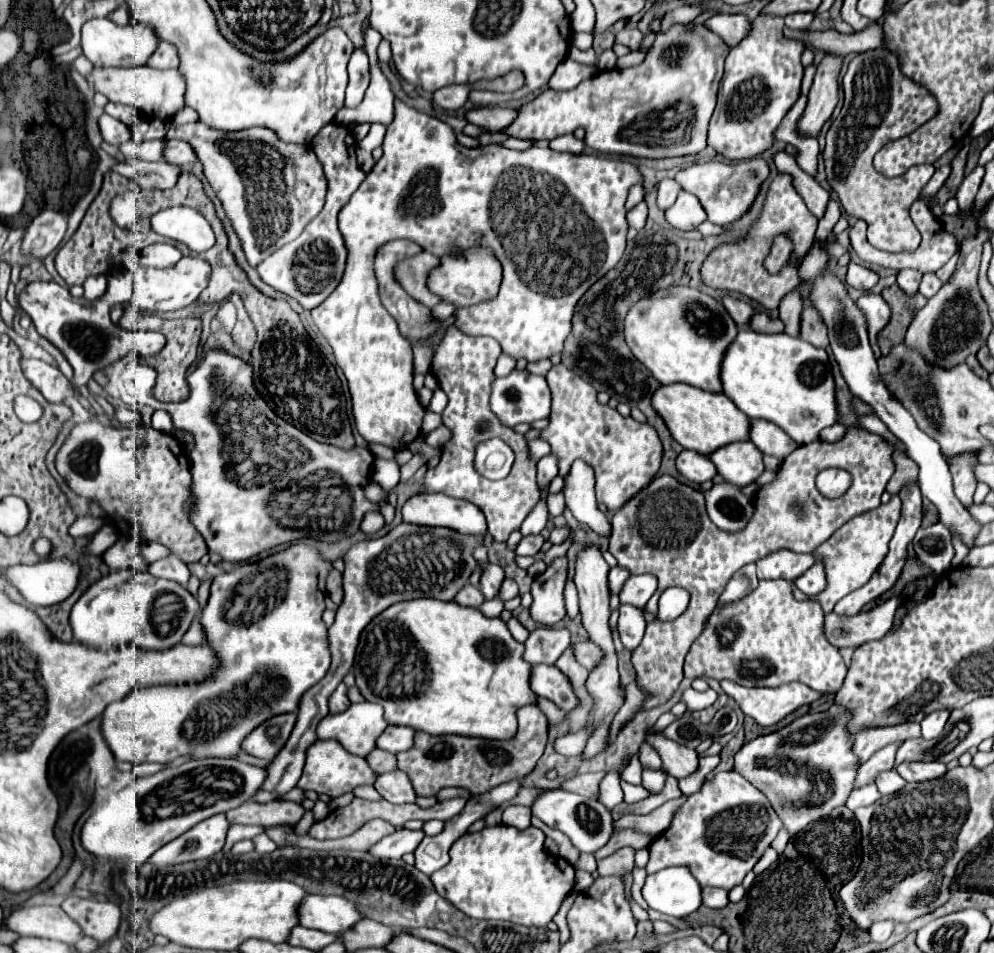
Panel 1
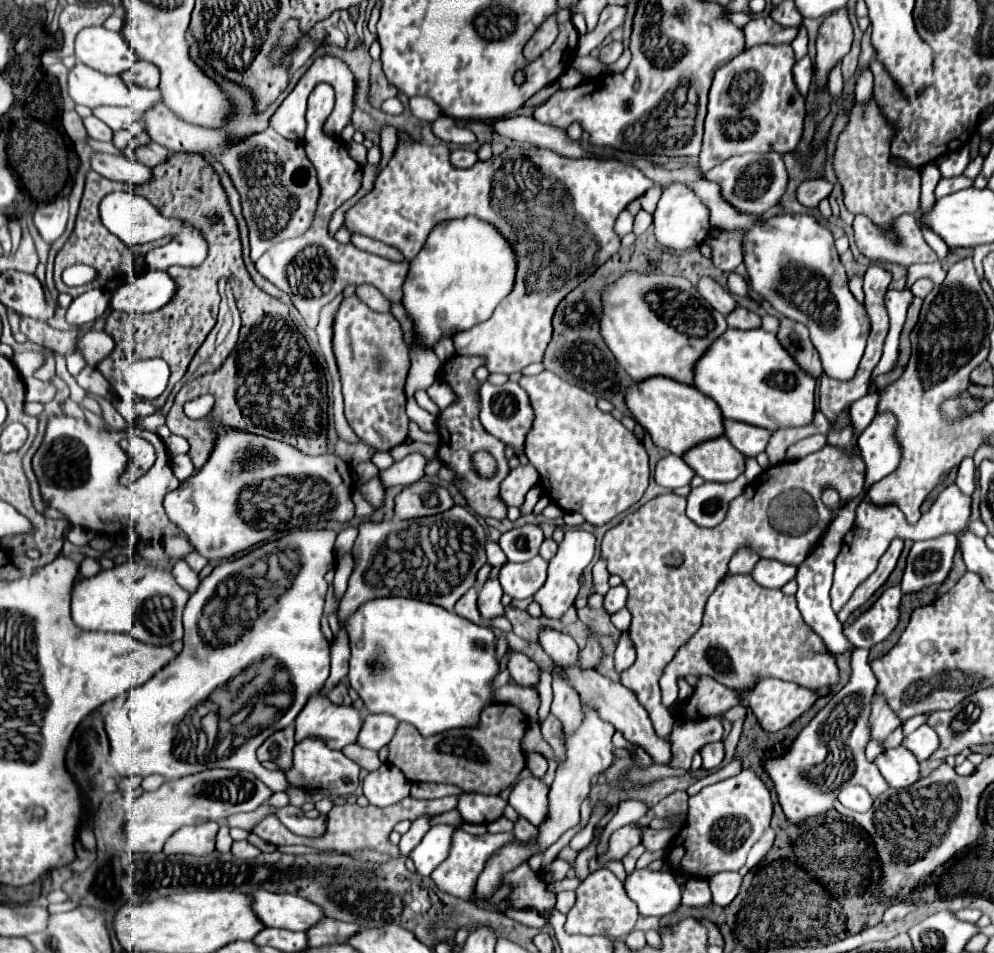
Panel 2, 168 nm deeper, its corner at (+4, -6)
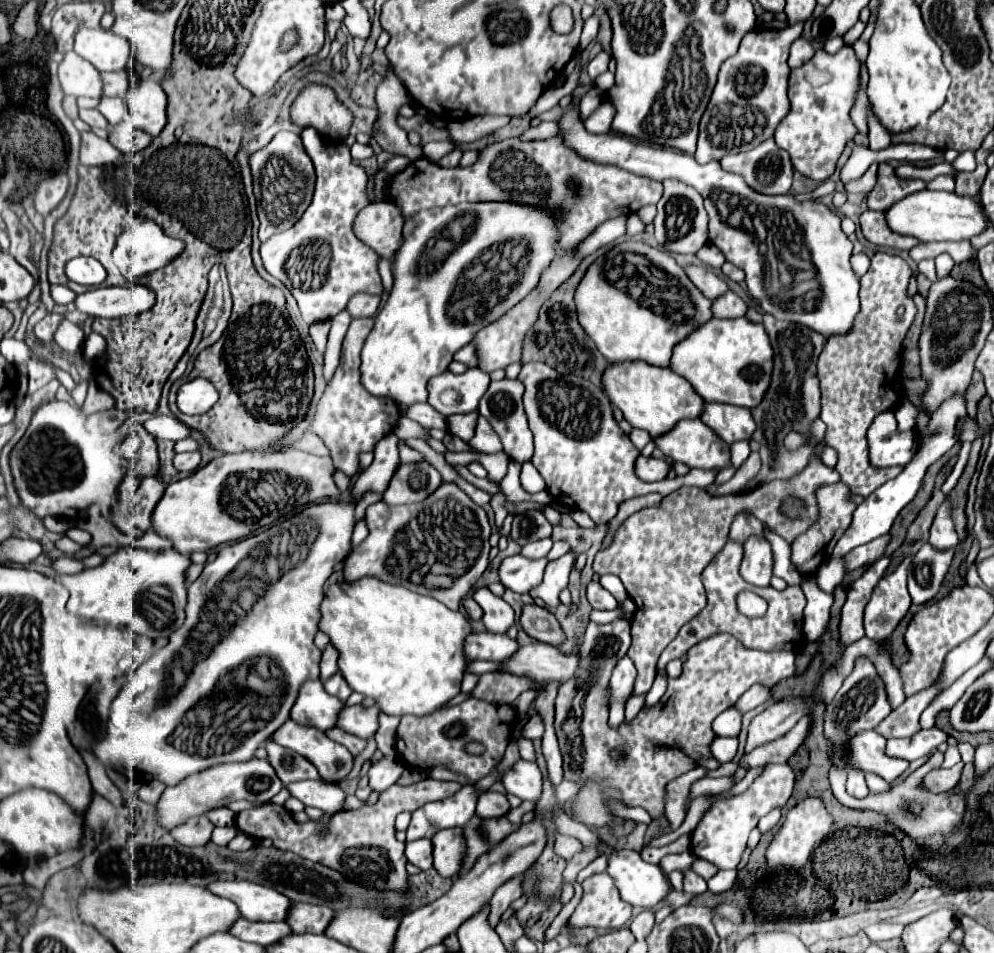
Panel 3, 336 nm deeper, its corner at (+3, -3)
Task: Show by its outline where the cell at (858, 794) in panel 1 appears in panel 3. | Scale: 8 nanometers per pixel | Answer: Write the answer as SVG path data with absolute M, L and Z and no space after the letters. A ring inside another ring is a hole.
M852 770L852 772L848 774L846 790L848 790L852 796L856 796L856 798L864 798L864 796L868 796L868 786L866 786L864 774L862 774L862 772Z

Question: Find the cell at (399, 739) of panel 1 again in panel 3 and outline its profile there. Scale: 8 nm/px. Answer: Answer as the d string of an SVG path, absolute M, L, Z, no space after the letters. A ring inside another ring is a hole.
M356 704L356 706L344 706L340 710L340 716L338 716L338 728L350 732L350 734L356 734L360 738L368 738L372 734L376 734L378 730L378 714L380 714L380 708L376 706L362 706L362 704Z

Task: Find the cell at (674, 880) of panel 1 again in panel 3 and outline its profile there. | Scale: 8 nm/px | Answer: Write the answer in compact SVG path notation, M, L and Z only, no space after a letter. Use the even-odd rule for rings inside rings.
M614 850L606 874L612 876L620 898L632 906L656 908L668 894L668 882L656 864L644 862L634 850Z

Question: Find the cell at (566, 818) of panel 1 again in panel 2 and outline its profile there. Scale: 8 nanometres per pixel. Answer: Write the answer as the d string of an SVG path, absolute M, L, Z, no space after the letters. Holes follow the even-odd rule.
M519 779L511 789L509 805L529 823L539 827L539 823L547 817L547 793L549 787L541 779Z

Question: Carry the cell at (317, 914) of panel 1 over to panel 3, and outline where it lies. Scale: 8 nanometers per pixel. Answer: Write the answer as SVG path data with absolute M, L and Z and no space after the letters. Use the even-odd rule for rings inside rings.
M218 880L216 884L208 884L206 888L216 896L232 900L238 906L240 916L246 920L286 920L290 908L290 900L284 894L246 880Z

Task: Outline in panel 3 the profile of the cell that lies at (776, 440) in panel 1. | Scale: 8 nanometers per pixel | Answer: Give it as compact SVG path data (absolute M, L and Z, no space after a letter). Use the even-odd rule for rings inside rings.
M704 404L700 420L710 426L726 444L750 440L756 424L748 408L732 408L730 404Z

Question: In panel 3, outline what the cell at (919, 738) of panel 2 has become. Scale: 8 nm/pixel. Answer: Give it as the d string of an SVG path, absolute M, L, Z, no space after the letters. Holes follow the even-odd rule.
M930 728L930 730L920 730L912 738L892 738L886 742L886 752L888 756L896 756L902 760L916 760L920 756L932 754L938 744L946 742L948 734L942 732L940 728Z

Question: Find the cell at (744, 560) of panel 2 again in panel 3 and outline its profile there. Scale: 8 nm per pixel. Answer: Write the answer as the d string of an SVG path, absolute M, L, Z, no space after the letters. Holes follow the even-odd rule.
M738 512L730 526L730 536L736 542L744 542L752 534L762 534L762 522L756 520L756 516L752 516L748 512Z

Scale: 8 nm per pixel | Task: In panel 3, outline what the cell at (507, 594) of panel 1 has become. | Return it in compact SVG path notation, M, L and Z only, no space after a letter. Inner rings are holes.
M520 554L510 556L500 566L500 582L514 592L530 592L542 582L546 562L546 558L530 560Z

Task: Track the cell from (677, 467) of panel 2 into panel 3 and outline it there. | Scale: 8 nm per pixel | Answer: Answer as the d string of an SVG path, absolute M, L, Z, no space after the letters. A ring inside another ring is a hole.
M644 456L636 458L636 476L644 482L664 480L670 470L672 468L664 460L658 460L658 458L652 458L652 456L650 458L644 458Z

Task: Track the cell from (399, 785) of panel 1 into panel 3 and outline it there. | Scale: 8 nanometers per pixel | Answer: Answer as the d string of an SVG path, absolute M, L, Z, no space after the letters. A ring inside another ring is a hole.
M384 756L370 766L370 772L368 772L370 788L376 790L376 792L384 792L386 788L390 788L400 778L402 772L404 772L402 762L398 762L396 758Z

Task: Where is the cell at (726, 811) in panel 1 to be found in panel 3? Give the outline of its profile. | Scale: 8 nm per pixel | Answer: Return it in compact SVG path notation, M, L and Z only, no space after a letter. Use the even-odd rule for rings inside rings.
M768 764L764 774L760 778L756 778L754 784L746 792L742 792L730 800L716 802L704 814L702 822L692 832L692 844L690 844L692 854L702 858L702 860L708 860L710 864L714 864L720 870L736 868L736 864L740 862L740 856L746 848L750 830L756 828L758 820L762 816L766 816L772 808L776 808L776 806L782 808L788 802L792 788L794 788L792 768L788 764L782 764L782 766L780 764Z

